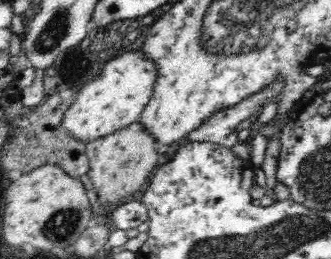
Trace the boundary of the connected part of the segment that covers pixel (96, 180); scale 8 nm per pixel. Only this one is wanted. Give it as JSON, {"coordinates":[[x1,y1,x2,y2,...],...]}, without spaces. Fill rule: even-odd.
{"coordinates":[[139,122,130,123,104,138,86,143,85,152,89,160,87,176,97,194,93,203,112,206,141,190,148,182,152,170,158,166,156,147,155,140]]}

